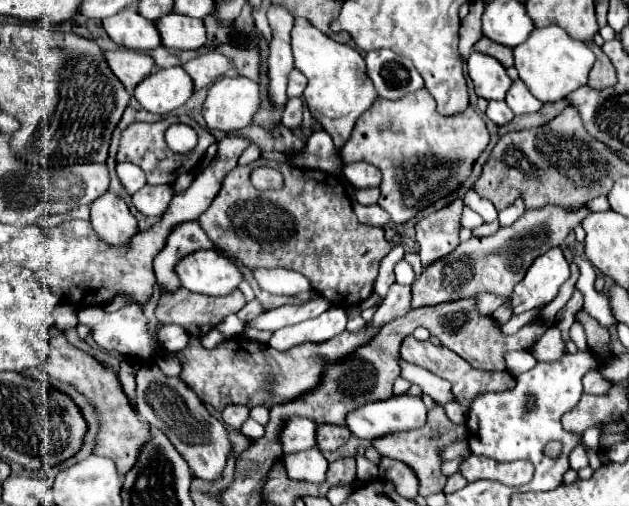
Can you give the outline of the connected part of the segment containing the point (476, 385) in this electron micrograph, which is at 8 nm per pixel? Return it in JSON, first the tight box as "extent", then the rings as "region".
{"extent":[400,335,516,407],"region":[[[408,335],[404,341],[402,341],[402,349],[400,349],[400,355],[404,361],[408,363],[414,363],[418,367],[424,367],[428,371],[432,371],[434,375],[446,379],[452,383],[452,393],[454,397],[470,407],[472,401],[482,395],[482,393],[494,393],[494,391],[506,391],[506,389],[512,389],[516,387],[516,379],[508,373],[508,371],[502,371],[502,373],[488,373],[488,371],[480,371],[480,369],[474,369],[468,361],[464,361],[460,355],[456,355],[454,351],[446,349],[446,347],[436,347],[432,345],[430,341],[418,341],[414,339],[412,335]]]}

